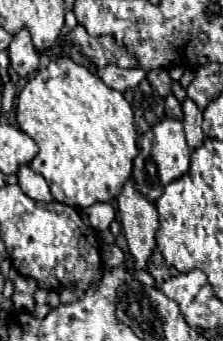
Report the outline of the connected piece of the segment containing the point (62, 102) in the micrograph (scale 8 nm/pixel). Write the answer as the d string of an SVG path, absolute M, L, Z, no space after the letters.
M69 57L51 59L45 69L39 69L29 77L27 85L17 97L17 123L19 129L27 133L39 147L39 153L29 167L45 177L53 199L63 205L85 209L99 201L111 201L121 193L123 185L131 177L133 159L139 153L139 135L133 123L131 105L119 91L107 87L87 67Z

